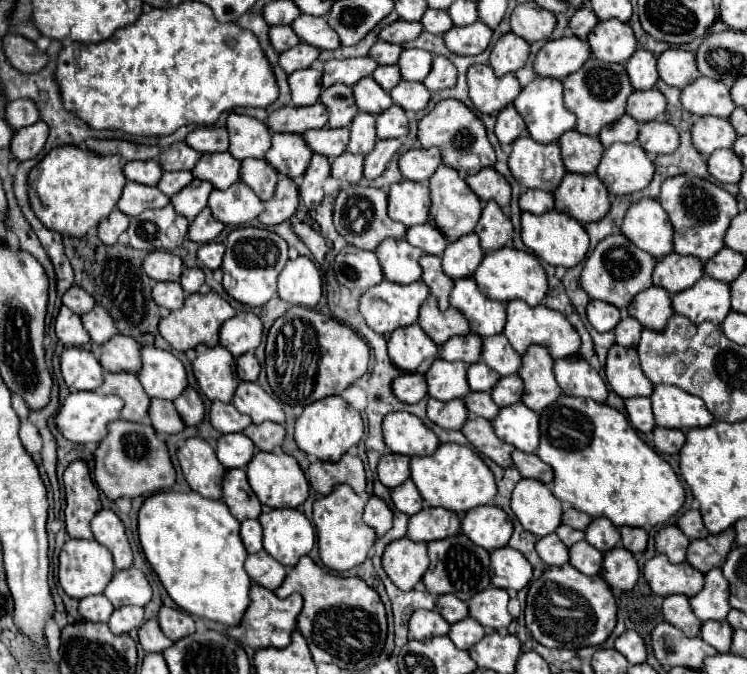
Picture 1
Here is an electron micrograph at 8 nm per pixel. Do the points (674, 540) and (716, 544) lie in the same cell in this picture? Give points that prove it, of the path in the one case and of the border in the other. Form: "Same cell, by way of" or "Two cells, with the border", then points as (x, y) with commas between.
Two cells, with the border (686, 562), (687, 549), (691, 544), (691, 540)

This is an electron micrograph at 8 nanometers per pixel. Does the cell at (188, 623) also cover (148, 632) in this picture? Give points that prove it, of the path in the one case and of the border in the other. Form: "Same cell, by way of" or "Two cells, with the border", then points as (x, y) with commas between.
Two cells, with the border (157, 618), (157, 621), (161, 626), (161, 631), (163, 631), (165, 637), (168, 637), (172, 642)

